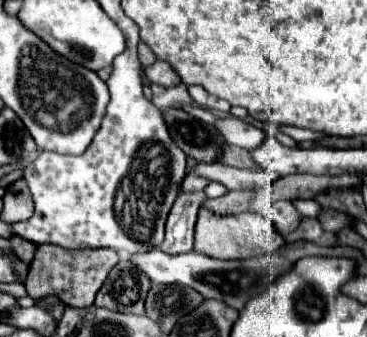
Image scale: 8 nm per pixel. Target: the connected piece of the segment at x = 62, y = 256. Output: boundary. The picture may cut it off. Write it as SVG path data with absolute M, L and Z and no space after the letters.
M42 245L34 261L30 263L30 271L26 277L26 291L32 299L56 295L70 307L90 307L102 283L106 281L110 269L118 263L118 255L112 249L78 249L68 251L60 247Z

